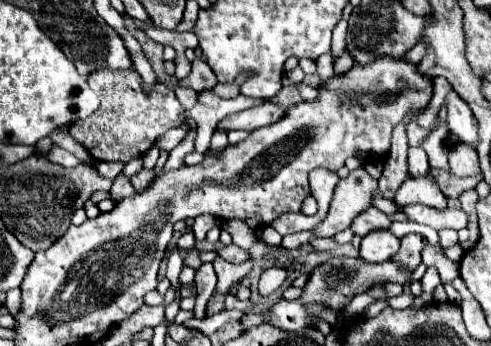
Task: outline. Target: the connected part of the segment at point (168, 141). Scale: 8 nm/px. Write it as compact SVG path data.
M184 123L182 127L173 129L160 137L156 145L160 150L170 152L185 138L187 130L188 125Z

